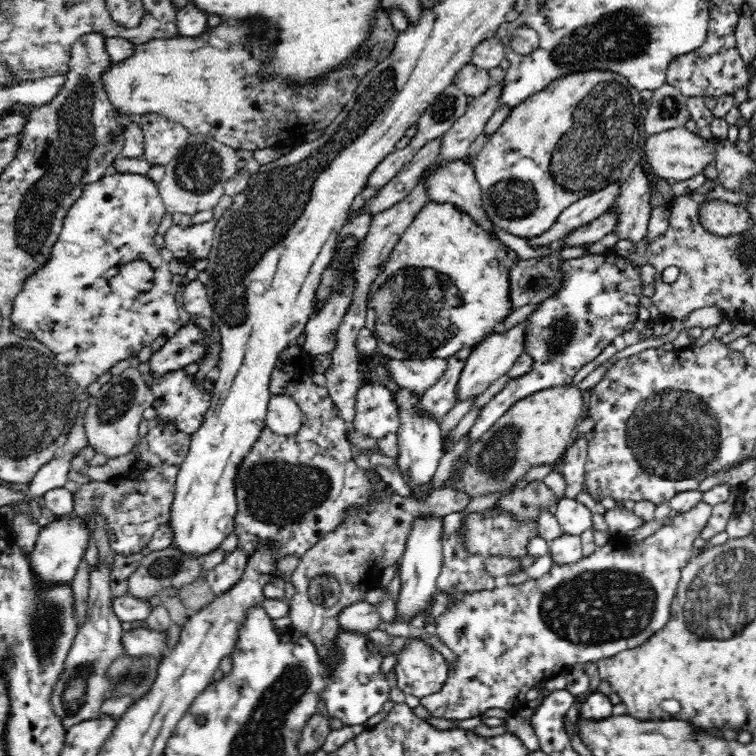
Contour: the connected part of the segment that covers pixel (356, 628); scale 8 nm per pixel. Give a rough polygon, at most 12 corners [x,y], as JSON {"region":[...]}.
{"region":[[364,600],[342,608],[339,629],[377,631],[376,605]]}

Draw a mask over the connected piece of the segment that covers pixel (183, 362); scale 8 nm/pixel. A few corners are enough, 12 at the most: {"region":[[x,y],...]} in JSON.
{"region":[[186,324],[151,354],[154,376],[184,369],[208,353],[206,335]]}

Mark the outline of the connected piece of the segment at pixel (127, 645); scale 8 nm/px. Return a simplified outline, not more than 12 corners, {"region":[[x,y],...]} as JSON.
{"region":[[127,626],[121,643],[126,655],[162,658],[167,632]]}

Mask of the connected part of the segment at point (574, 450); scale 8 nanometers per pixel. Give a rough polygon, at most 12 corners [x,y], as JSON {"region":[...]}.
{"region":[[586,439],[568,447],[560,459],[567,495],[583,491]]}

